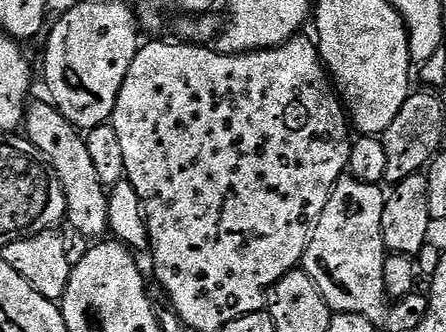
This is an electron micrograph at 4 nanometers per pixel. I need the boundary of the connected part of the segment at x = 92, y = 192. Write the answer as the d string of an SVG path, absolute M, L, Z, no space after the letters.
M45 100L31 104L24 113L25 140L39 149L46 157L49 168L56 171L66 200L66 221L82 237L102 239L107 236L109 225L109 196L107 186L100 183L96 167L88 156L86 138L64 115Z

